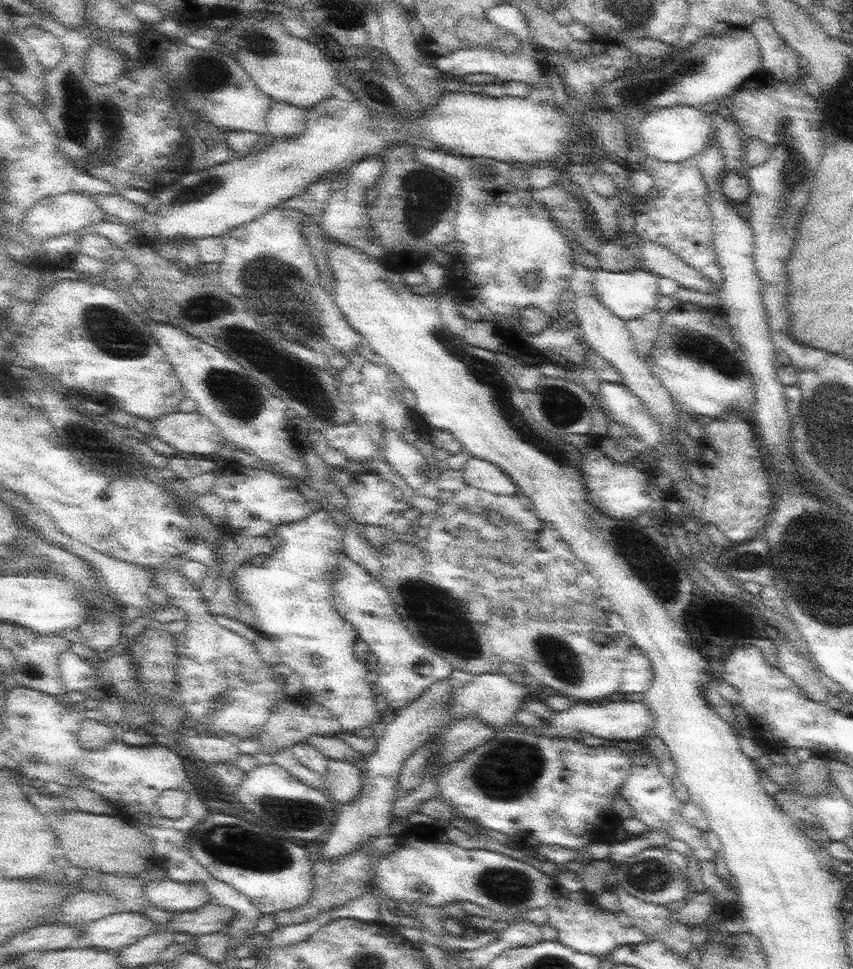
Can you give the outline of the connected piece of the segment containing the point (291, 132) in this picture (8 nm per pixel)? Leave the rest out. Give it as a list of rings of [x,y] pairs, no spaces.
[[[274,101],[267,114],[267,132],[274,139],[298,138],[307,127],[308,110],[296,108],[286,102]]]

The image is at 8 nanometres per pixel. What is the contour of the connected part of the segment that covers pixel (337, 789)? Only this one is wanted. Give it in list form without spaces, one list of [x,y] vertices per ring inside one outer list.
[[[345,760],[327,762],[327,772],[324,776],[328,796],[335,804],[350,804],[361,793],[363,768]]]

